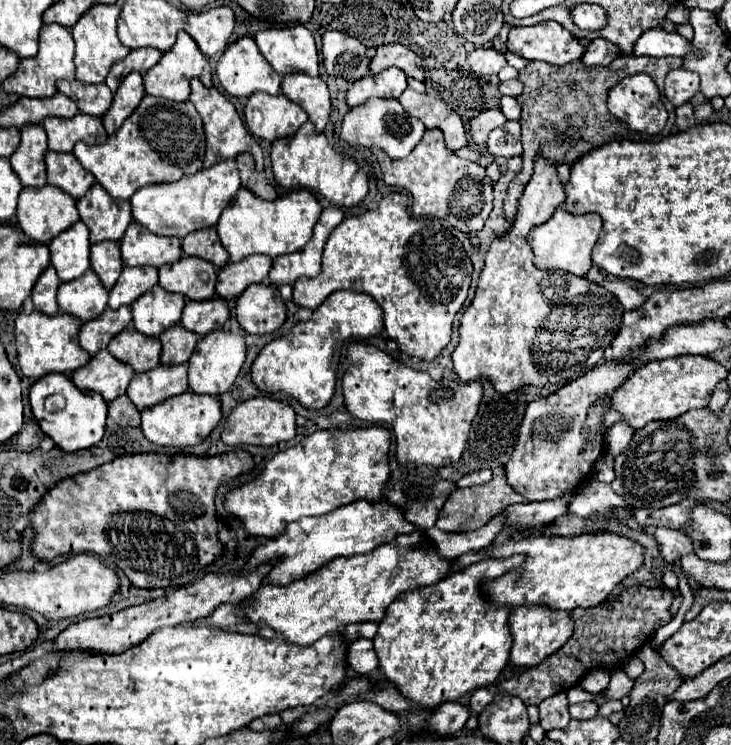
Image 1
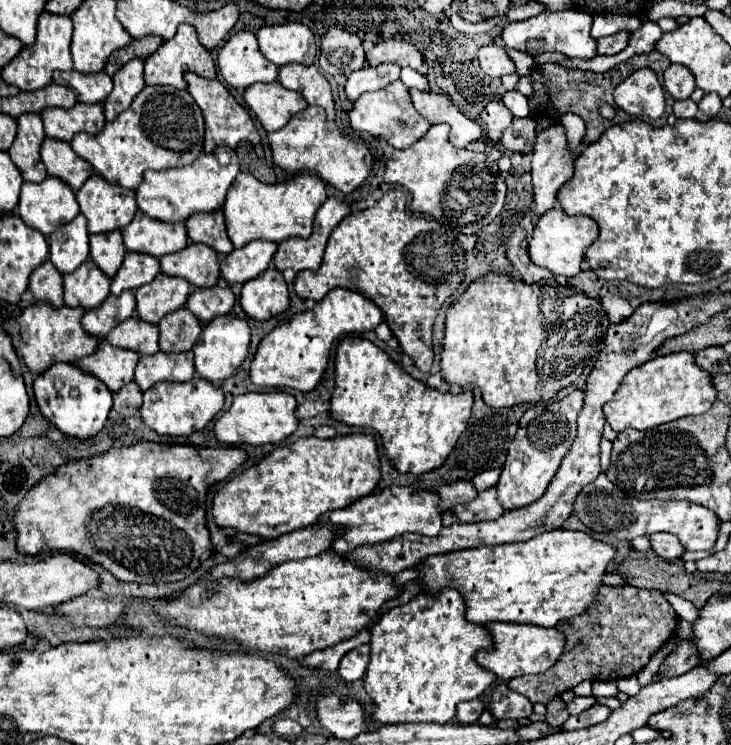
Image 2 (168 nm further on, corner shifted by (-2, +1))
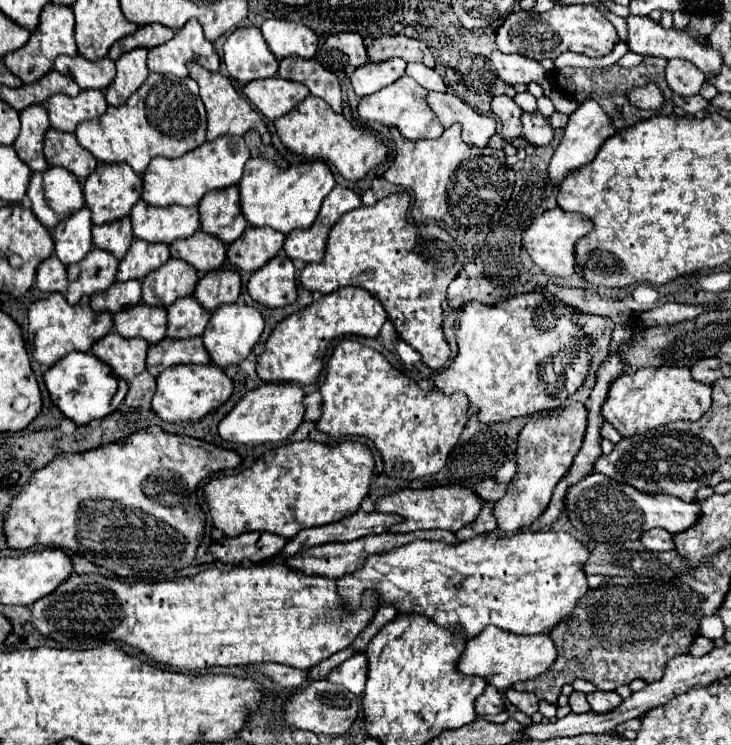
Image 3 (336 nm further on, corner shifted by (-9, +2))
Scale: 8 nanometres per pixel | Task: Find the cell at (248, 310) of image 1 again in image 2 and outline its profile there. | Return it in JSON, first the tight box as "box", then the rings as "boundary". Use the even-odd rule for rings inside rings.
{"box":[240,267,290,321],"boundary":[[[270,267],[260,277],[246,281],[242,287],[240,305],[246,315],[256,321],[268,321],[270,317],[284,313],[290,305],[290,299],[282,273]]]}

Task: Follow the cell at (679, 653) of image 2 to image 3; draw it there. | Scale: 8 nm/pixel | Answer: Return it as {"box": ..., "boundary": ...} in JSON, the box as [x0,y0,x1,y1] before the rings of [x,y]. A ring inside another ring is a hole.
{"box":[691,636,715,656],"boundary":[[[697,636],[695,642],[693,642],[693,646],[691,646],[691,654],[693,654],[693,656],[705,656],[705,654],[709,654],[713,648],[715,648],[715,640]]]}

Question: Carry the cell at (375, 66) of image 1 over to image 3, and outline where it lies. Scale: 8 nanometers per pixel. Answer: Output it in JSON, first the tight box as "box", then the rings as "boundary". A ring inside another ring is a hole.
{"box":[367,36,435,68],"boundary":[[[381,36],[367,44],[367,54],[371,62],[385,62],[389,58],[403,58],[405,62],[421,62],[429,68],[435,68],[435,58],[429,52],[427,44],[421,40],[399,36]]]}

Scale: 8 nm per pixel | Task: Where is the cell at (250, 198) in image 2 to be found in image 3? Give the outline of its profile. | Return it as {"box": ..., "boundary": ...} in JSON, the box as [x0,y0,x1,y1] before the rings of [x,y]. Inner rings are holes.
{"box":[239,158,333,234],"boundary":[[[249,158],[245,164],[245,174],[239,182],[241,208],[249,226],[271,226],[283,234],[289,234],[297,228],[309,228],[315,222],[321,202],[333,186],[333,172],[323,160],[297,162],[289,168],[279,168],[271,160]]]}

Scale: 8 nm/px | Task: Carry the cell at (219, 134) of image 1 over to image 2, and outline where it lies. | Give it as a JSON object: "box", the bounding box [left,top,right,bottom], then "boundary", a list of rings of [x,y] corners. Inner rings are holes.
{"box":[184,73,264,157],"boundary":[[[186,73],[184,75],[186,81],[188,81],[188,93],[194,97],[194,101],[198,103],[198,107],[202,109],[202,115],[204,115],[204,121],[206,121],[206,141],[204,141],[204,151],[206,153],[212,153],[216,147],[220,145],[226,145],[226,147],[232,147],[236,149],[236,145],[240,141],[250,141],[256,149],[258,149],[258,155],[264,157],[264,149],[262,149],[262,143],[260,143],[260,135],[252,123],[252,117],[248,115],[248,111],[236,103],[236,99],[228,93],[228,89],[218,81],[208,81],[196,73]]]}

